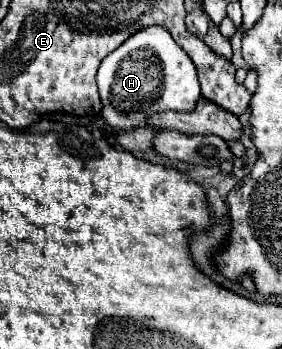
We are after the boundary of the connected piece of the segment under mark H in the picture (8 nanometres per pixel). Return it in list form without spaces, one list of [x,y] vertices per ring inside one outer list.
[[[148,27],[132,35],[128,43],[120,45],[110,55],[106,55],[98,67],[96,83],[98,83],[98,93],[102,101],[102,117],[112,129],[118,129],[118,131],[148,127],[148,119],[160,111],[178,111],[178,113],[194,111],[200,99],[200,83],[196,79],[196,69],[192,59],[176,45],[176,41],[162,27]]]

